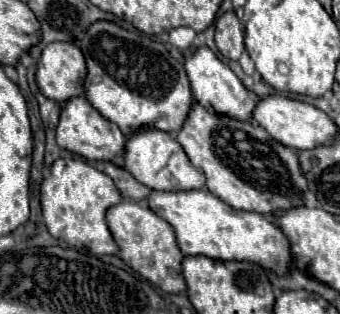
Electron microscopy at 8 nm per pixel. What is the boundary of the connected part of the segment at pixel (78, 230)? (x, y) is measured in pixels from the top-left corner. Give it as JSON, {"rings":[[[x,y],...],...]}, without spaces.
{"rings":[[[81,157],[57,159],[51,165],[51,175],[41,183],[41,213],[47,225],[47,231],[59,239],[69,243],[71,247],[87,247],[95,255],[113,255],[117,253],[117,245],[105,225],[105,211],[111,205],[121,201],[119,191],[111,177],[97,171]]]}

